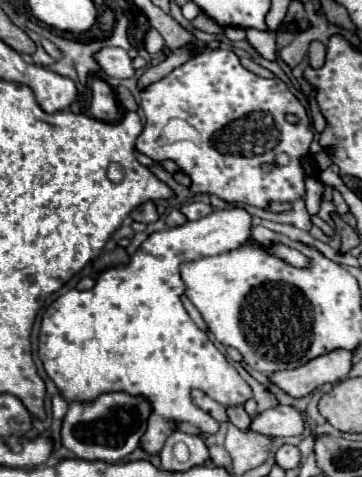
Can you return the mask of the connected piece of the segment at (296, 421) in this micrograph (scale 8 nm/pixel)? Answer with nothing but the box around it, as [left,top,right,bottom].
[249,405,303,437]

